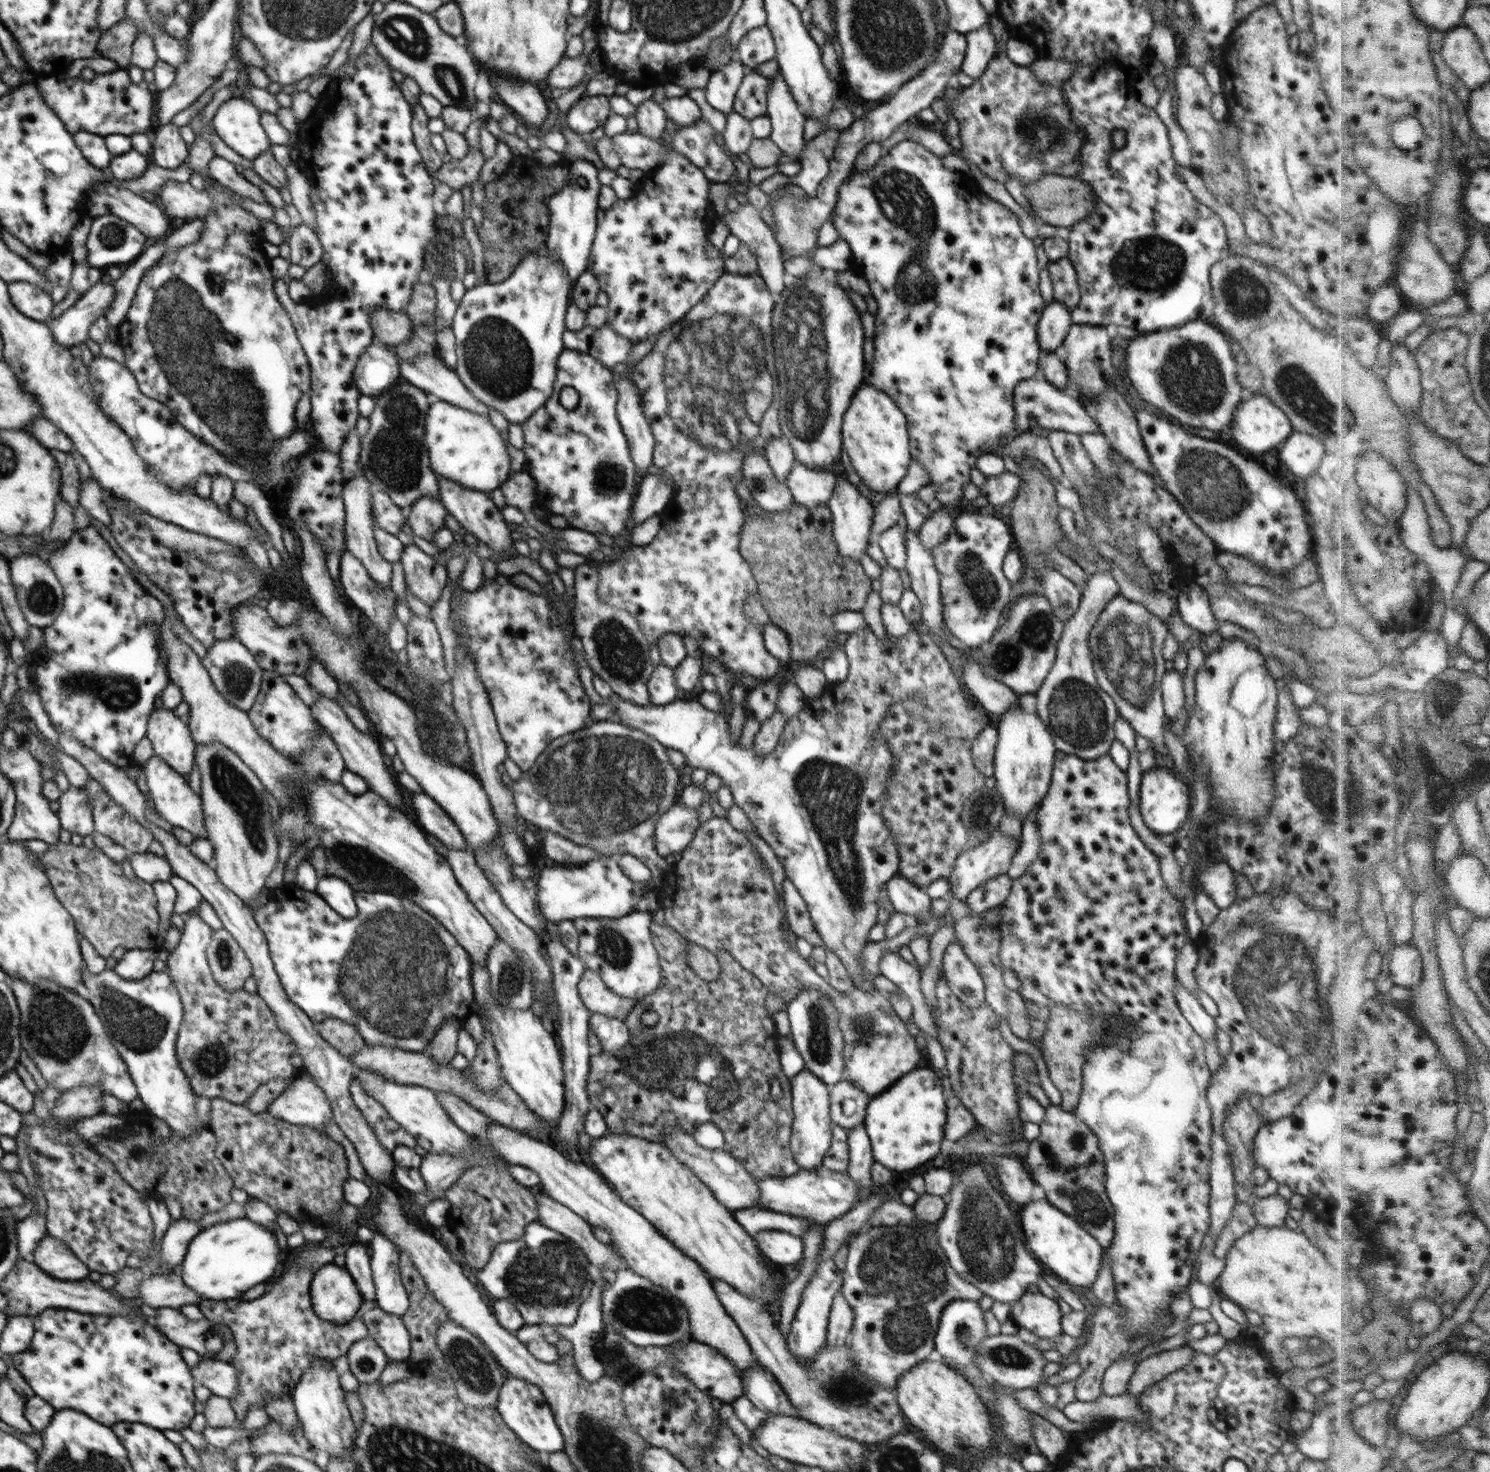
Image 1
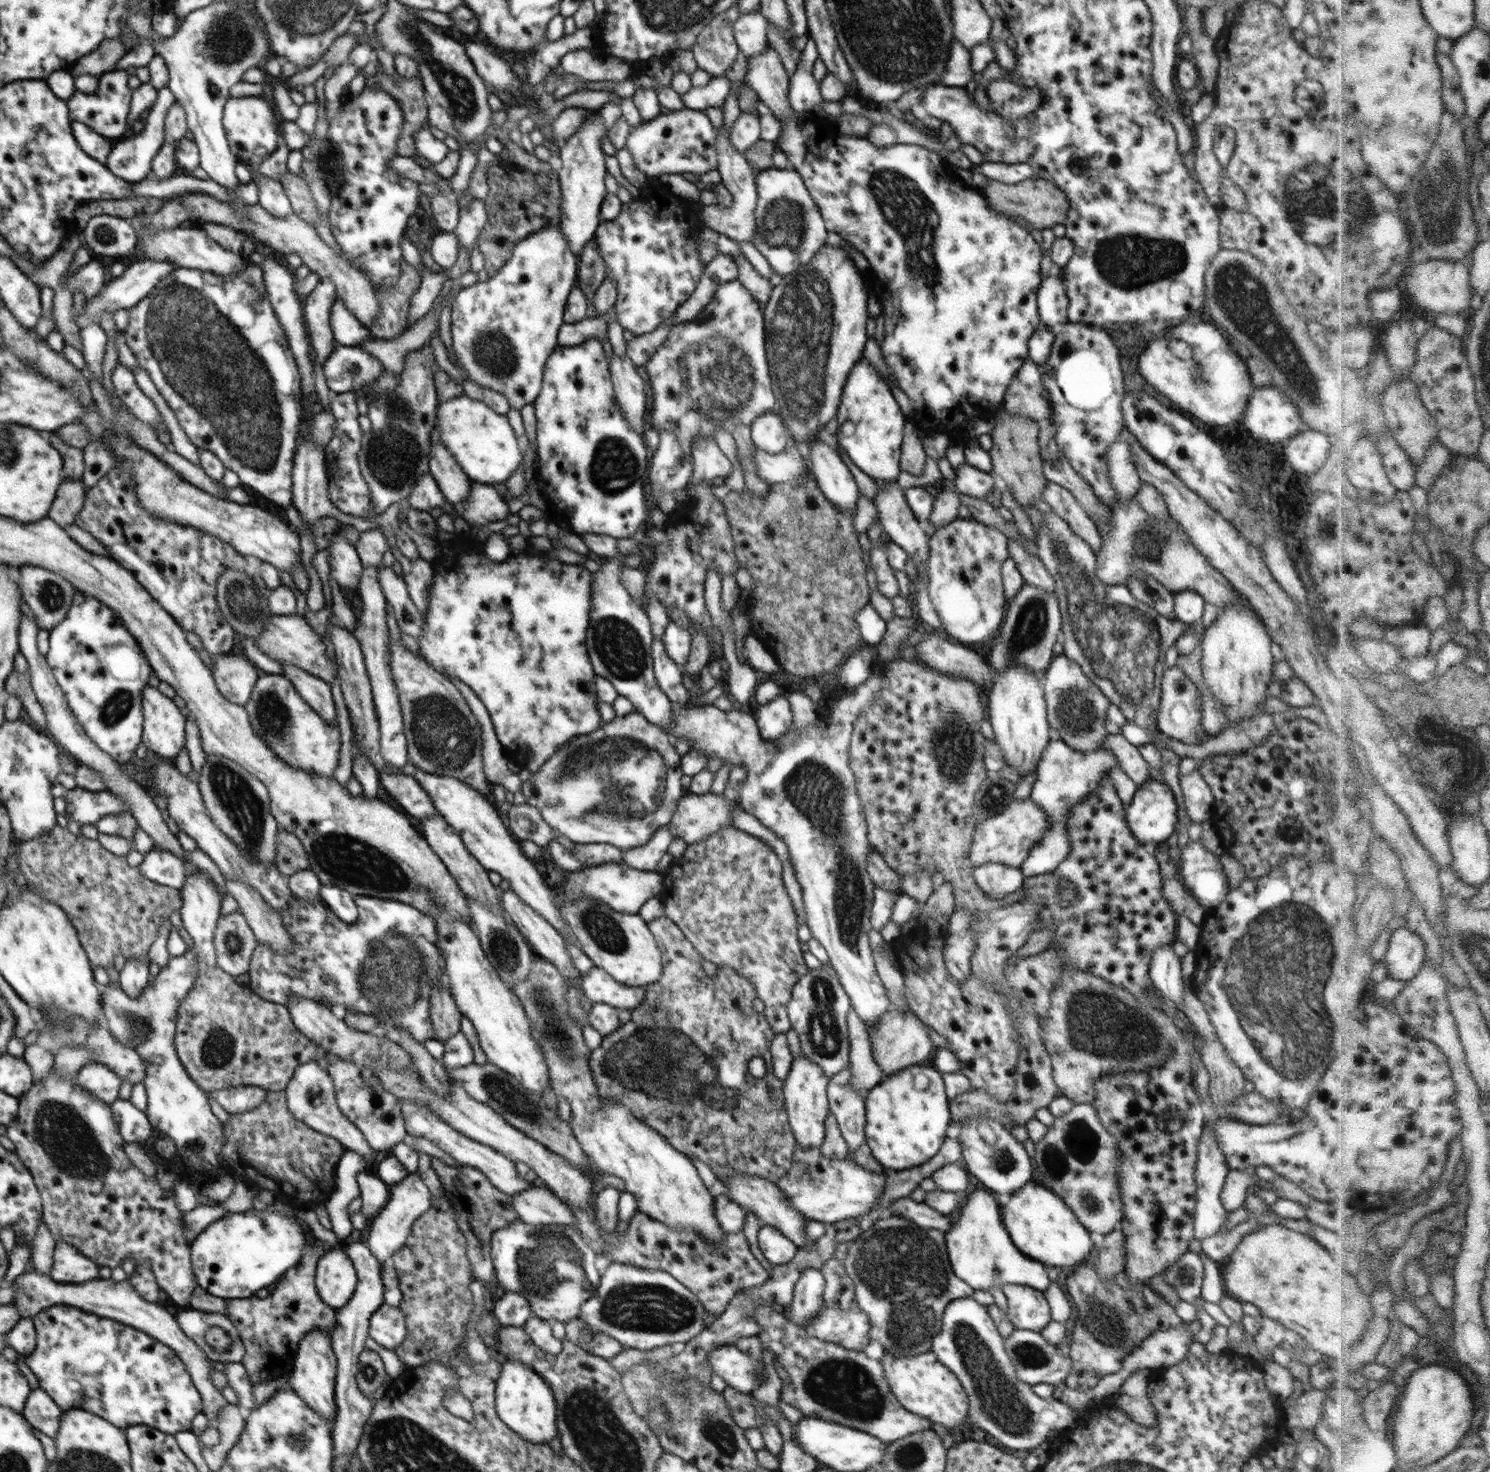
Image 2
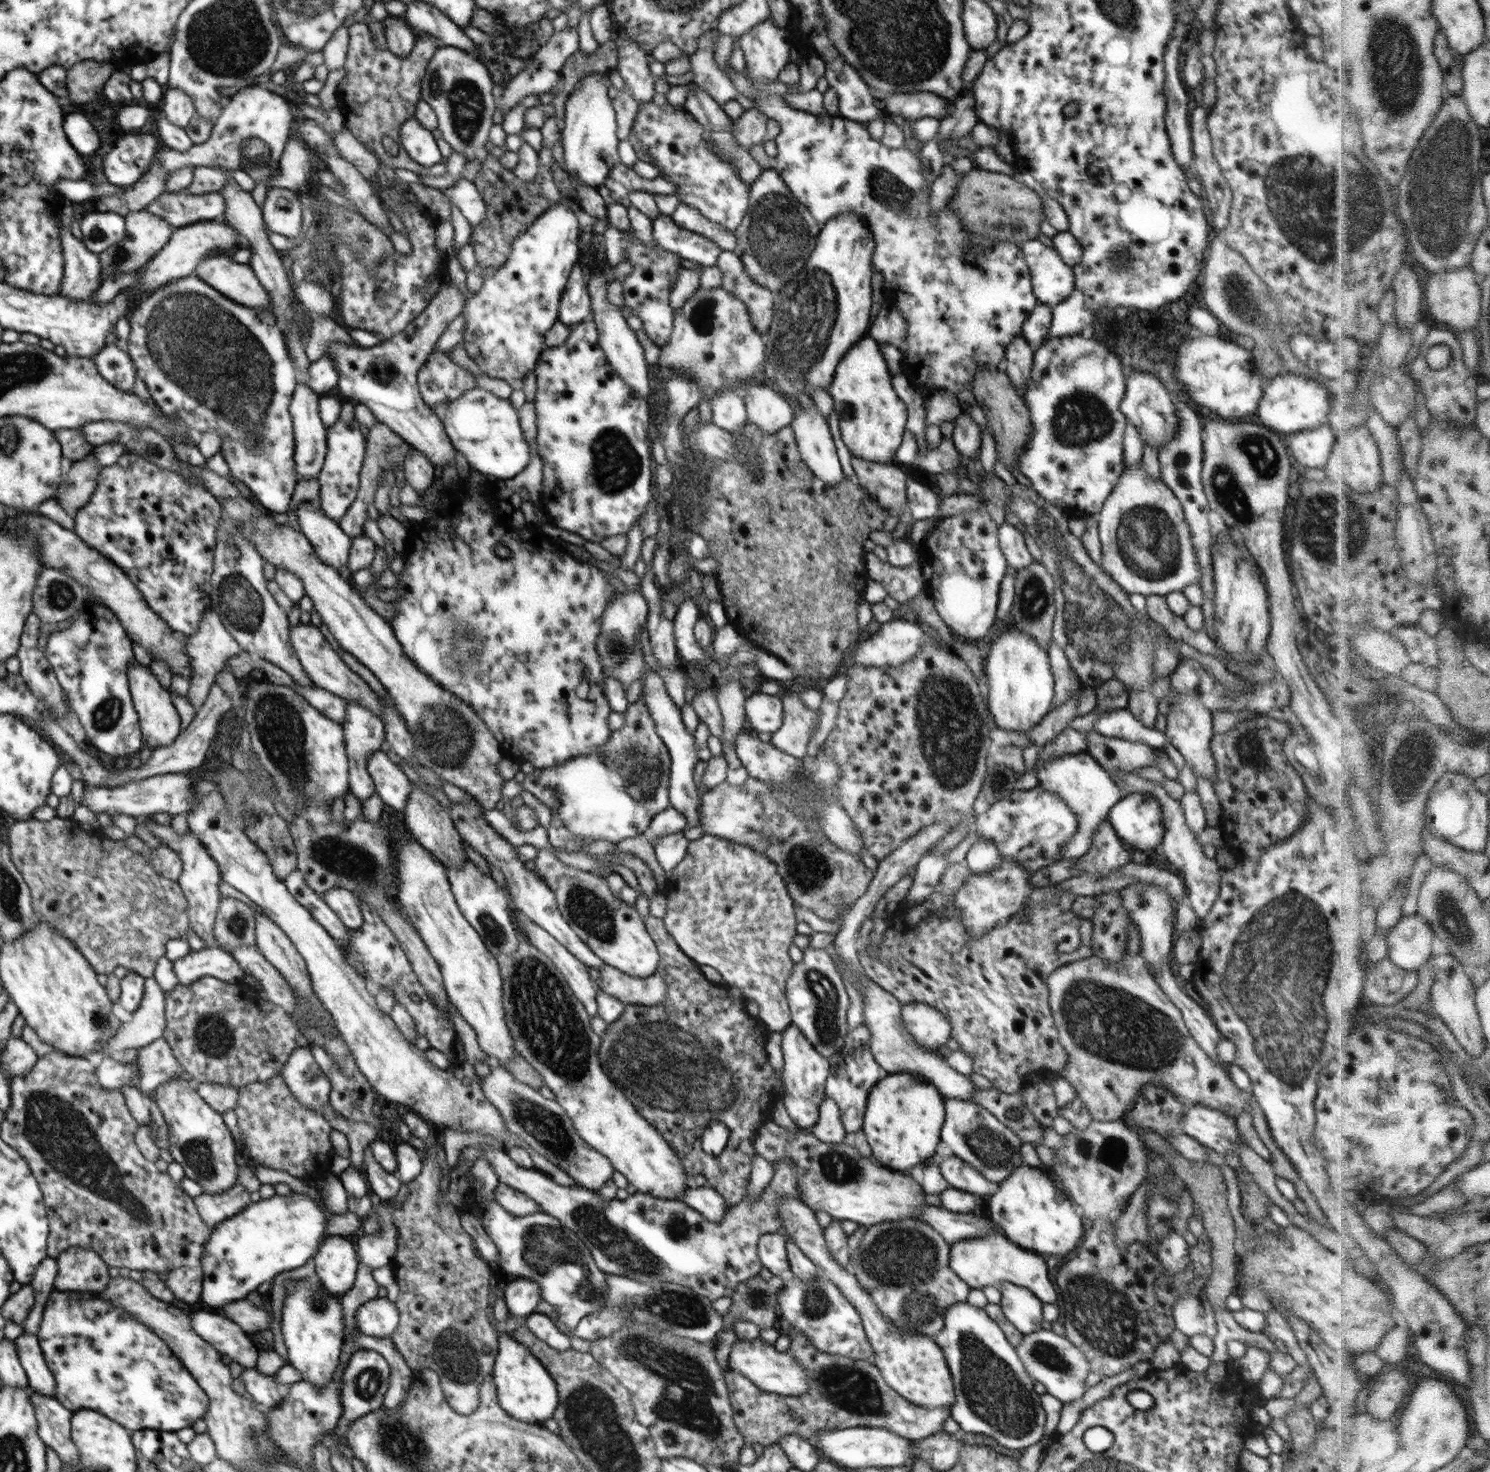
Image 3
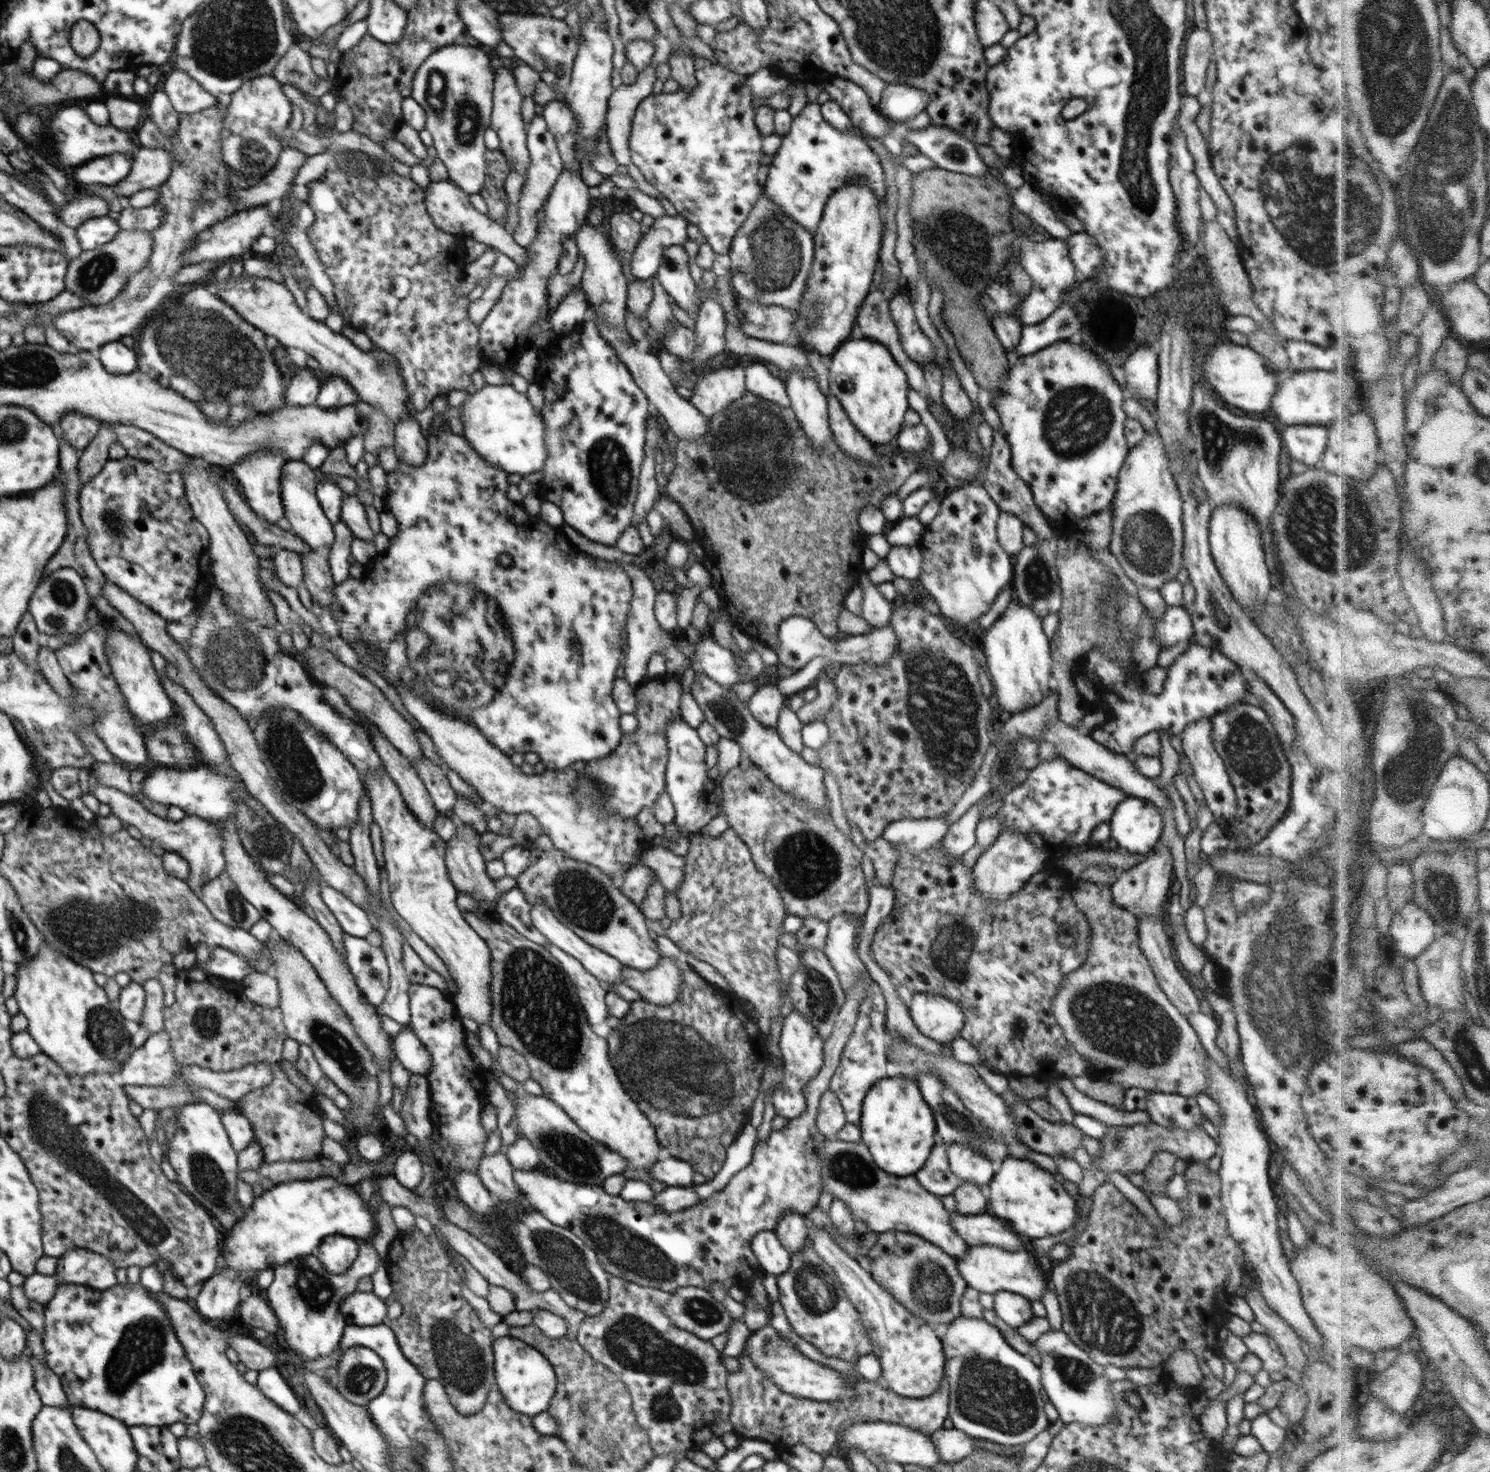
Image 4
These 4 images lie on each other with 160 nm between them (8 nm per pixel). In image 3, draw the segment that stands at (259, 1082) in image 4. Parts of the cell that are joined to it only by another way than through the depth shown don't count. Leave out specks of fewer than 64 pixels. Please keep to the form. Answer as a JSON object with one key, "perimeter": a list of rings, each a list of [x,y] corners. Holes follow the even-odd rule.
{"perimeter":[[[163,1039],[138,1049],[136,1065],[140,1067],[140,1091],[146,1098],[150,1091],[166,1084],[168,1080],[185,1078],[192,1081],[190,1075],[182,1069],[178,1060],[172,1055],[167,1042]]]}

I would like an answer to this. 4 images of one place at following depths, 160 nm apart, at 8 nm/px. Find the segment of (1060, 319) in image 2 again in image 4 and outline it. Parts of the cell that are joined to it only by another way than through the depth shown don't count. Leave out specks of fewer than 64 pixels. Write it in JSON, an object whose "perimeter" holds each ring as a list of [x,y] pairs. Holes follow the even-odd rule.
{"perimeter":[[[1022,236],[1021,243],[1021,265],[1034,287],[1043,291],[1048,286],[1056,286],[1066,294],[1080,278],[1064,238]]]}

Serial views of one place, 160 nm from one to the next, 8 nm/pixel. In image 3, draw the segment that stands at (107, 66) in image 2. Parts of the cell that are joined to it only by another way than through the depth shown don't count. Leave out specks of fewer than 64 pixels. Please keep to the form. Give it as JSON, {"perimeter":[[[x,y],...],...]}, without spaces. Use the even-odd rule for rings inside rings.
{"perimeter":[[[84,60],[67,69],[68,100],[74,105],[95,100],[103,93],[104,84],[115,71],[113,62]]]}

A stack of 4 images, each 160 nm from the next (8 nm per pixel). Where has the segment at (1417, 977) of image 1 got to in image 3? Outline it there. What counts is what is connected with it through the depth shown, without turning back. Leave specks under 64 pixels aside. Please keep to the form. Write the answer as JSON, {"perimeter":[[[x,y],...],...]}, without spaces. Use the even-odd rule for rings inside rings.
{"perimeter":[[[1418,912],[1402,918],[1389,934],[1390,954],[1397,966],[1421,971],[1435,954],[1435,928]]]}

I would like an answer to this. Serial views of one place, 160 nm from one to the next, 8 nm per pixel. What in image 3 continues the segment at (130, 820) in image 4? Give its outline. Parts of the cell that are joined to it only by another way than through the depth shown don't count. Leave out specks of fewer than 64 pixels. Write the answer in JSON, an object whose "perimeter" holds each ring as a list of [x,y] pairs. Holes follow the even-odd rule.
{"perimeter":[[[136,816],[136,818],[137,824],[145,824],[152,831],[152,834],[161,841],[161,846],[167,846],[167,848],[175,850],[183,860],[183,871],[178,877],[177,883],[180,885],[188,901],[189,928],[194,930],[204,940],[207,947],[218,946],[213,933],[213,926],[221,899],[218,884],[222,880],[216,861],[191,832],[187,831],[184,834],[179,834],[171,825],[160,825],[156,821],[152,821],[148,816]]]}

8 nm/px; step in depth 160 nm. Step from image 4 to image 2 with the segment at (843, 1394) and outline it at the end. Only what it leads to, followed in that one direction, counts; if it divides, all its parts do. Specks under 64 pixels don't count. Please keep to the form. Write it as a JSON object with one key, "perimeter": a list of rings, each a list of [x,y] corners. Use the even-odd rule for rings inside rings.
{"perimeter":[[[735,1344],[713,1350],[708,1358],[712,1372],[723,1378],[727,1386],[744,1394],[752,1393],[757,1385],[758,1372],[760,1375],[764,1372],[764,1368],[759,1368],[757,1362]]]}

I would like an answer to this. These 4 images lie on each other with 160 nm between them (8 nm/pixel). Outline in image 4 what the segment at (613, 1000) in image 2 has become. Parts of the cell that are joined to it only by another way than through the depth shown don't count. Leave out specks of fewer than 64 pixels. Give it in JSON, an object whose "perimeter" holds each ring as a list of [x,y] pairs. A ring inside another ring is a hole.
{"perimeter":[[[662,957],[658,964],[647,971],[624,967],[622,982],[640,993],[642,999],[650,1004],[671,1005],[681,992],[682,972],[677,962]]]}

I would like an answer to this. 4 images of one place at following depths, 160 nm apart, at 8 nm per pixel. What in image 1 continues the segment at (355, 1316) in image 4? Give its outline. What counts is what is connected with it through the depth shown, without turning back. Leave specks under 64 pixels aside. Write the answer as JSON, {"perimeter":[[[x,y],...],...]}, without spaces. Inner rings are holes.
{"perimeter":[[[379,1306],[366,1311],[362,1322],[391,1361],[410,1362],[411,1340],[402,1317],[386,1312]]]}

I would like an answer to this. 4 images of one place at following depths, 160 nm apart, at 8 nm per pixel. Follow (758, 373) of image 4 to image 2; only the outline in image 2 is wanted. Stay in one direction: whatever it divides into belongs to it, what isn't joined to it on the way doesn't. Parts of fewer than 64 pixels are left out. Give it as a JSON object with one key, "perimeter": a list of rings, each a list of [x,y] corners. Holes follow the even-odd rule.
{"perimeter":[[[776,409],[757,416],[750,430],[751,439],[757,448],[770,454],[786,450],[787,443],[791,442],[788,430]]]}

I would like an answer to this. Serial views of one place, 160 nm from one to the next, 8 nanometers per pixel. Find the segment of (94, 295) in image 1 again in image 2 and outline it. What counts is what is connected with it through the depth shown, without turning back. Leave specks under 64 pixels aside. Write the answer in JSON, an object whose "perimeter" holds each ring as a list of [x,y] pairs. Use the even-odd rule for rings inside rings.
{"perimeter":[[[150,260],[135,261],[126,267],[124,274],[115,279],[109,279],[108,282],[100,289],[100,292],[90,298],[86,298],[85,314],[82,316],[84,323],[98,322],[103,312],[116,312],[116,310],[124,310],[132,308],[142,297],[146,296],[163,278],[177,269],[178,266],[168,262],[167,260]]]}

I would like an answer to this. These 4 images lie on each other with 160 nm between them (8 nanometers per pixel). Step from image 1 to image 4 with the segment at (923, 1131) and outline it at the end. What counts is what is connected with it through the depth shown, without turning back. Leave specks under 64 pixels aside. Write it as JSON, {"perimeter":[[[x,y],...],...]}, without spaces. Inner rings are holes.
{"perimeter":[[[896,1076],[874,1084],[864,1098],[858,1125],[862,1132],[861,1142],[869,1148],[873,1161],[886,1173],[914,1175],[927,1163],[937,1130],[932,1108],[922,1097],[918,1082]]]}

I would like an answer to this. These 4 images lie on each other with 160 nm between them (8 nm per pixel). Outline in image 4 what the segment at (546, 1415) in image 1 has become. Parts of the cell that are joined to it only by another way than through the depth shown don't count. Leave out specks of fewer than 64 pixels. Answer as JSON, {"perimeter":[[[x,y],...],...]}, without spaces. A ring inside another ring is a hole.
{"perimeter":[[[509,1335],[496,1338],[493,1342],[495,1383],[506,1404],[520,1414],[529,1417],[544,1412],[556,1394],[557,1378],[550,1361],[531,1345]]]}

